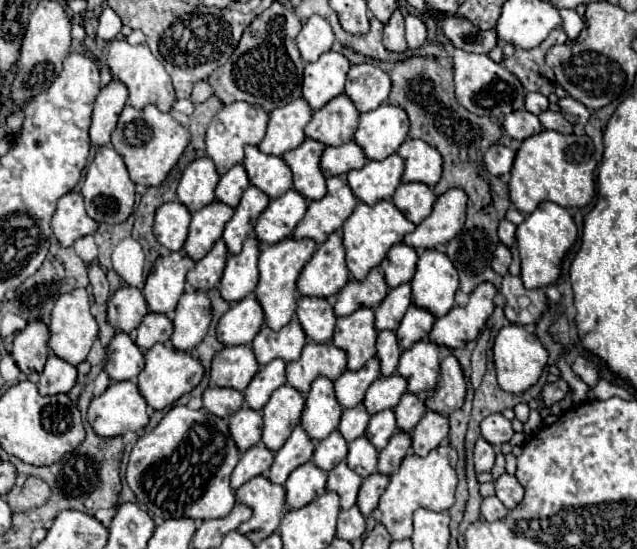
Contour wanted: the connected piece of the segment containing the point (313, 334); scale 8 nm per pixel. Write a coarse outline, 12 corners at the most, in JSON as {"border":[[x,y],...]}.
{"border":[[299,297],[297,319],[309,339],[329,343],[335,313],[327,299]]}

